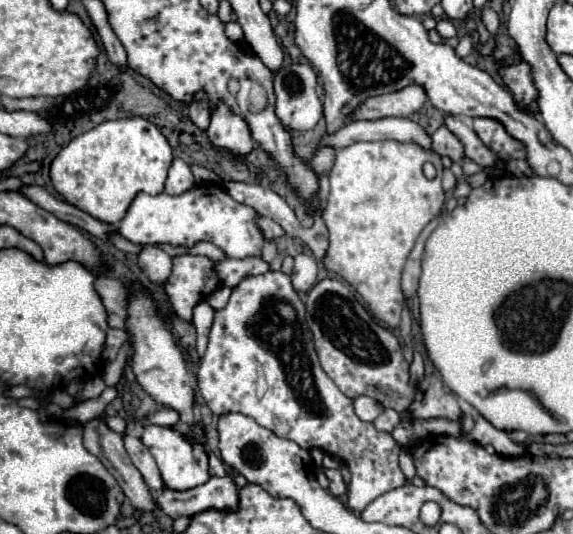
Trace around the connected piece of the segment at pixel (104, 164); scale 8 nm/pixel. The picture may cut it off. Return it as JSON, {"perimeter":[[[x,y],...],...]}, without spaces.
{"perimeter":[[[140,116],[110,120],[74,138],[52,160],[50,178],[58,194],[96,220],[118,224],[138,192],[160,194],[172,164],[172,148],[162,132]]]}

